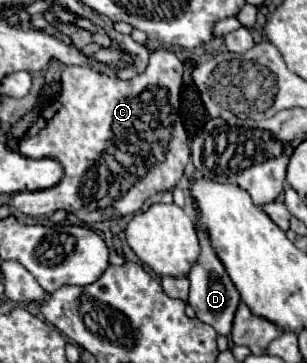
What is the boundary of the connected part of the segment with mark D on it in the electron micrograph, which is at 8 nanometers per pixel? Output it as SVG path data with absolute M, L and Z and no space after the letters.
M196 224L198 230L198 238L202 242L202 254L196 262L196 266L190 270L188 278L190 280L190 291L188 304L193 307L196 318L208 326L212 326L216 330L218 336L230 336L232 330L232 314L236 312L236 306L240 302L240 294L234 288L232 280L228 278L222 262L218 260L218 256L214 254L214 250L210 248L208 236L204 234L204 230L200 228L200 224Z

